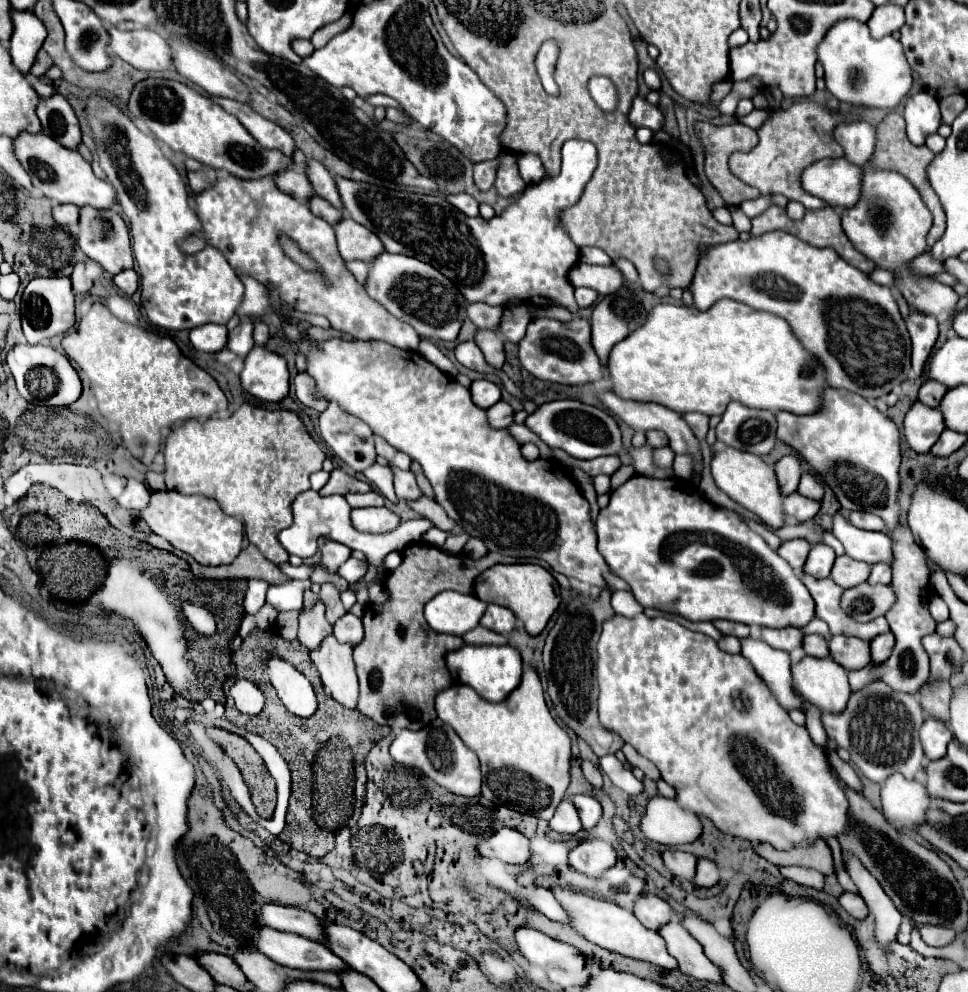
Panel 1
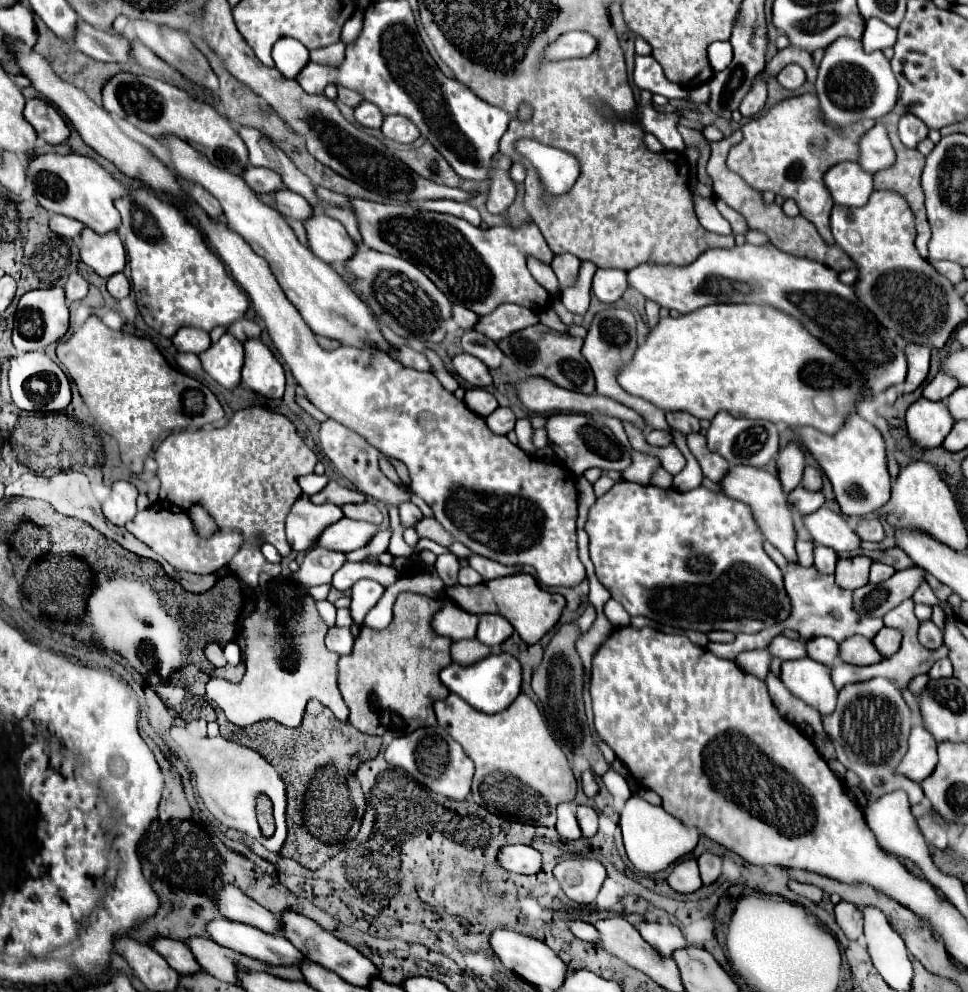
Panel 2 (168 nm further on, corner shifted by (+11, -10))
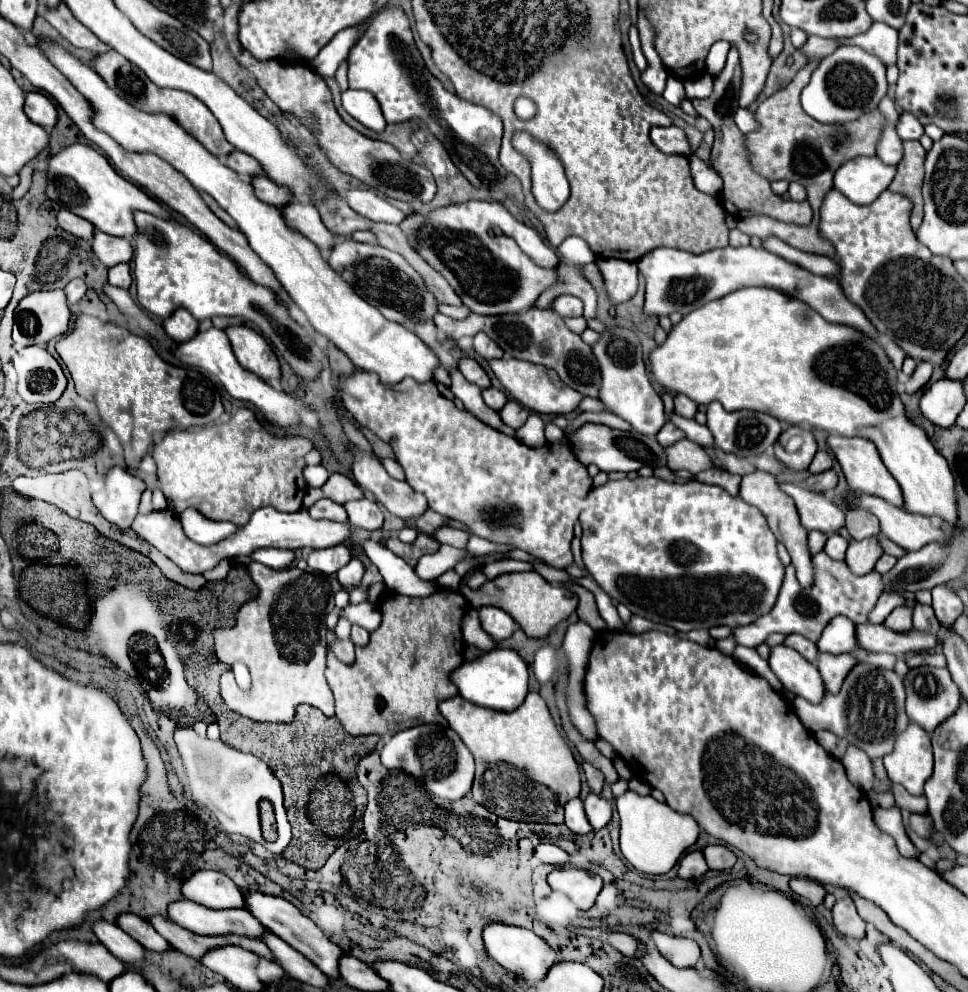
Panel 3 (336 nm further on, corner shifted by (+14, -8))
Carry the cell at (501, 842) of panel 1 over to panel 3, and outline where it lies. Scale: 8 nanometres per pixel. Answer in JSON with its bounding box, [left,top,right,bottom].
[534,844,570,866]

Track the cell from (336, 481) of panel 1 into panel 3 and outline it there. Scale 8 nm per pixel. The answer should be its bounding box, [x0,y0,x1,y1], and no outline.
[304,474,364,504]

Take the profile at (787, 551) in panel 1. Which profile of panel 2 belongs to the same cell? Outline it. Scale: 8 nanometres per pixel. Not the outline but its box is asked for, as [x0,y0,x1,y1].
[795,538,815,568]

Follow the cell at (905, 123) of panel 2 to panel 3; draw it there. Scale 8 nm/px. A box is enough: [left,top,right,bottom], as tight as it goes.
[896,112,924,140]

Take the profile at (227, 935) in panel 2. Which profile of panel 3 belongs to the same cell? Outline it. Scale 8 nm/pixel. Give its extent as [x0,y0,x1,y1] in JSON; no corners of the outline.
[168,900,266,936]

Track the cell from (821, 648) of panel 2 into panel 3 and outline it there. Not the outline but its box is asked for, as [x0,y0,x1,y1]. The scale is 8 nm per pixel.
[818,616,856,654]

